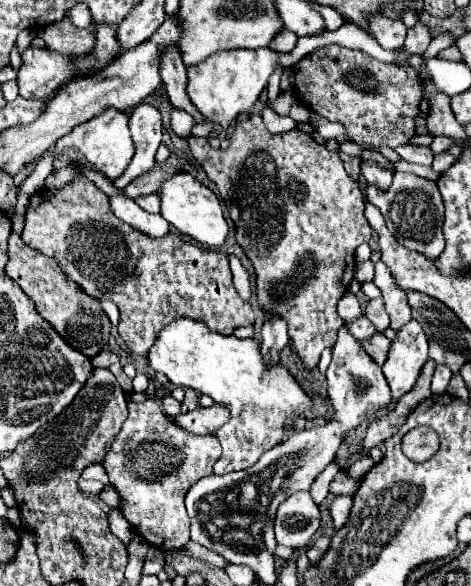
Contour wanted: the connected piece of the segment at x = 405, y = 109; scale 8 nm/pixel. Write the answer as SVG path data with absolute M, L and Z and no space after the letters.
M340 45L322 47L318 51L322 55L314 51L294 65L296 97L328 121L342 123L346 139L354 143L392 149L410 145L410 139L418 135L414 119L422 117L420 103L424 101L424 85L418 71L410 65L380 63L362 51Z

